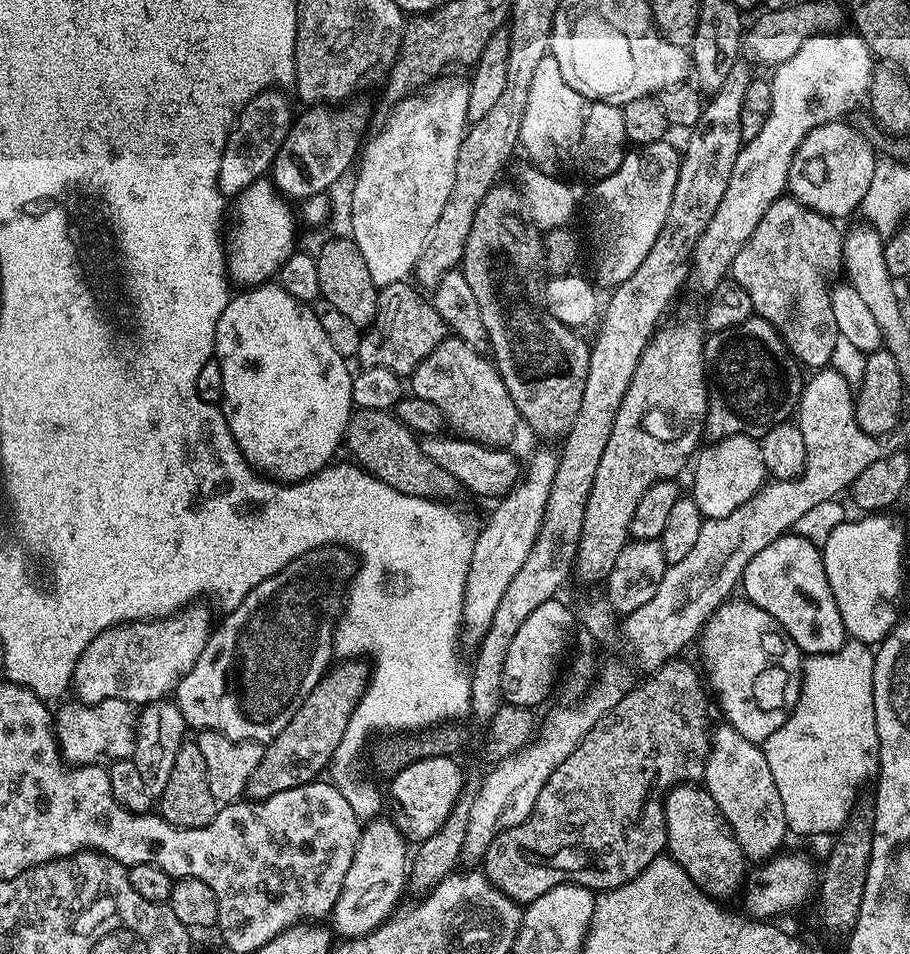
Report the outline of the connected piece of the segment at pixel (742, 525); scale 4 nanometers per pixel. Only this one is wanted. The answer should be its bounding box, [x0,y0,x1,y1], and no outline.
[625,367,886,670]

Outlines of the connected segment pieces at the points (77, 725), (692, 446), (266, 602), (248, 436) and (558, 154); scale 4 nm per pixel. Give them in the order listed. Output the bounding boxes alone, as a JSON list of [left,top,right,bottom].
[[54,698,138,766],[574,316,708,584],[174,548,346,746],[215,282,354,482],[519,54,626,178]]

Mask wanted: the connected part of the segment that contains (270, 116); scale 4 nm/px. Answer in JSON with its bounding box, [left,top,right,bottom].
[220,90,294,197]

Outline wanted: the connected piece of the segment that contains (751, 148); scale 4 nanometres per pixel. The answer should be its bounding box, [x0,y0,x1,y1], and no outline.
[691,30,874,290]

